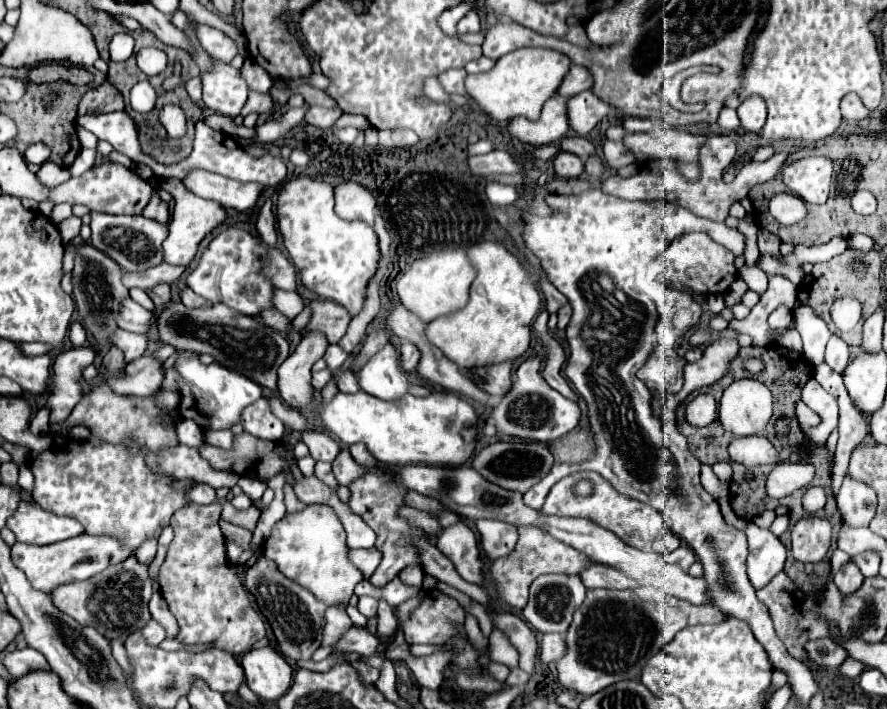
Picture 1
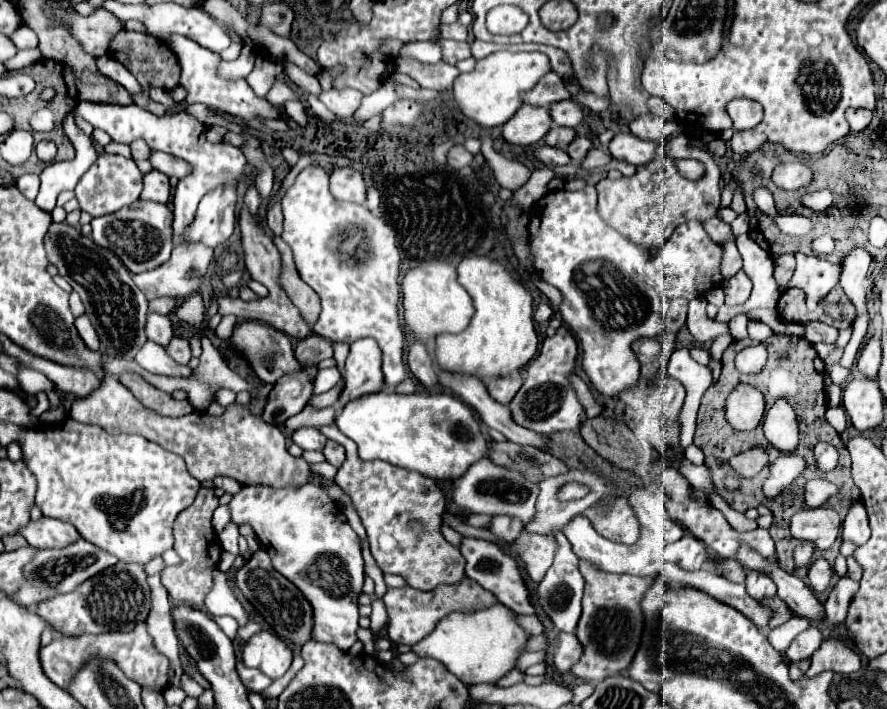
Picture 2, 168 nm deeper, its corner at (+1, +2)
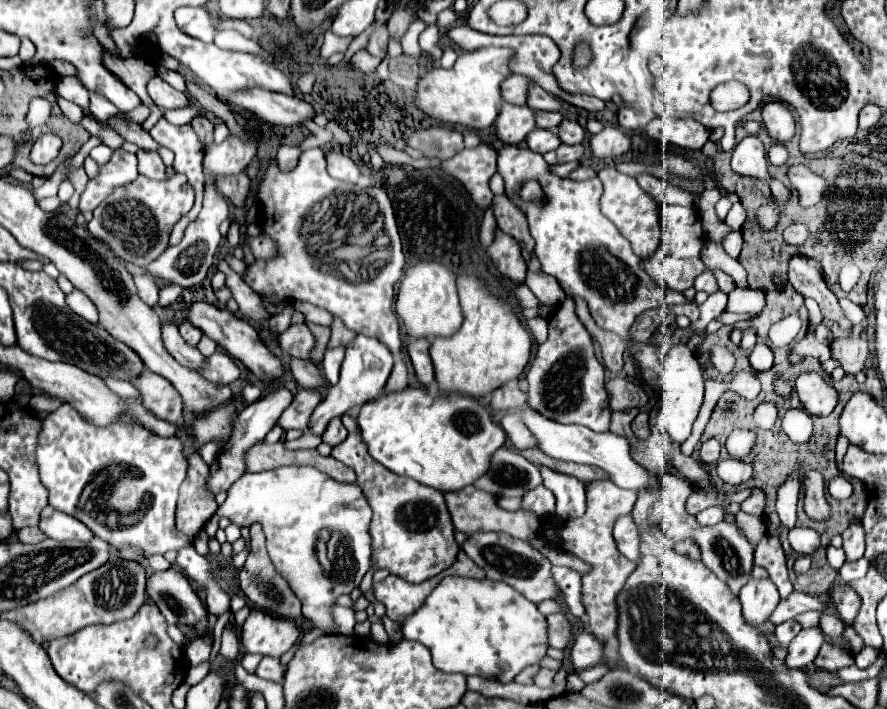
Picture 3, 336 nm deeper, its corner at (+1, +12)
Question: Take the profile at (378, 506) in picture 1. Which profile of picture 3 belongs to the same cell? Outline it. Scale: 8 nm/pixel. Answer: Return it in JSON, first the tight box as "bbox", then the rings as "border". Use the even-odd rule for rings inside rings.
{"bbox":[331,434,459,584],"border":[[[349,434],[343,444],[333,448],[331,456],[357,472],[357,484],[371,504],[373,520],[369,532],[373,536],[371,560],[375,568],[385,568],[389,574],[417,584],[437,576],[457,560],[459,544],[453,538],[451,516],[439,490],[419,484],[413,478],[397,476],[383,464],[377,464],[377,460],[369,456],[361,434]]]}

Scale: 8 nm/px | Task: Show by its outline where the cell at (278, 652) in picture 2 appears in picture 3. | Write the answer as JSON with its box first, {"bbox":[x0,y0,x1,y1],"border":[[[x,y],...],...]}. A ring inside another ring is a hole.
{"bbox":[241,608,301,658],"border":[[[251,608],[243,622],[241,644],[245,652],[279,658],[297,642],[299,634],[301,632],[293,620],[275,618],[261,608]]]}

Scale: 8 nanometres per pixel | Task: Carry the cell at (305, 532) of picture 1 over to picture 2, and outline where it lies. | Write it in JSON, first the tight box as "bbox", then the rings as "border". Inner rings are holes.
{"bbox":[229,486,363,650],"border":[[[243,486],[229,502],[235,524],[251,524],[261,548],[267,550],[277,572],[291,580],[311,602],[315,612],[313,640],[331,640],[339,650],[353,646],[359,630],[359,610],[355,596],[363,586],[363,558],[357,534],[345,514],[317,486],[269,488]]]}

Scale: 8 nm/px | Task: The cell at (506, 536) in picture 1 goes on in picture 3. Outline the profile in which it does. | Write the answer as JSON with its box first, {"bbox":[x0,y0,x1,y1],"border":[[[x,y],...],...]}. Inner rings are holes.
{"bbox":[523,484,555,516],"border":[[[543,484],[527,492],[523,498],[523,510],[531,510],[539,516],[555,516],[555,496]]]}

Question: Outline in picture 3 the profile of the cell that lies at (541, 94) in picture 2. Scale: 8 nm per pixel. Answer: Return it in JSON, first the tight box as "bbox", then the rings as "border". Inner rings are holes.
{"bbox":[501,74,531,106],"border":[[[511,74],[501,82],[501,98],[509,104],[517,104],[517,106],[525,106],[527,100],[527,86],[531,84],[529,78],[525,76],[517,76]]]}

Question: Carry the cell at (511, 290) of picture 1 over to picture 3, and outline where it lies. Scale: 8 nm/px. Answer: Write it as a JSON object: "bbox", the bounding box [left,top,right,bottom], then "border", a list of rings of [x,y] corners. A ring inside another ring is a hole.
{"bbox":[431,276,533,398],"border":[[[459,276],[457,289],[463,310],[463,326],[449,338],[435,338],[431,344],[431,360],[439,390],[449,394],[483,398],[499,386],[515,380],[525,370],[531,358],[533,338],[519,322],[513,308],[485,290],[485,284],[475,276]]]}

